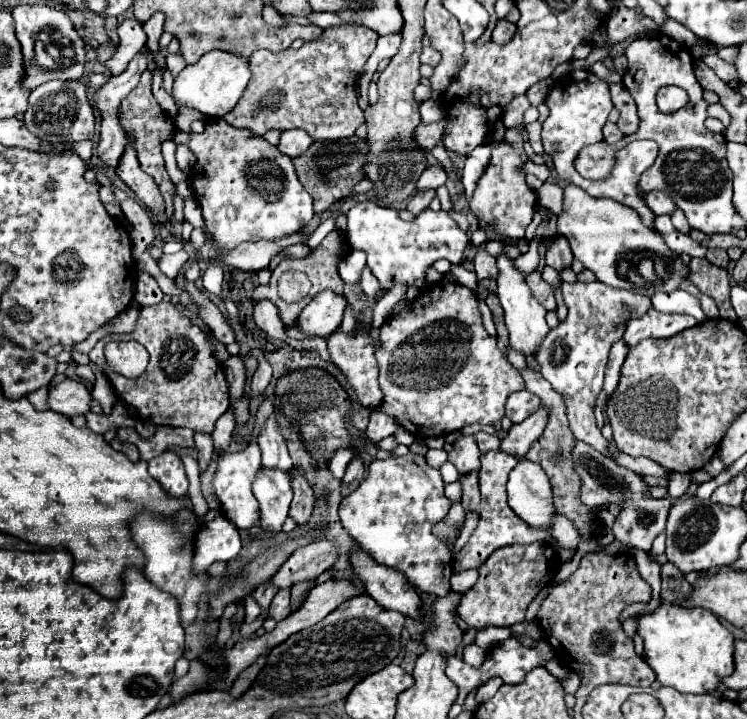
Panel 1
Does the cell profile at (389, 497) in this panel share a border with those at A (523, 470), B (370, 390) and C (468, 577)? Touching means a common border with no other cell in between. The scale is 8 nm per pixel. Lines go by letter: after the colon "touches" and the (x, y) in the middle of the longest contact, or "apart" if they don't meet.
A: apart
B: apart
C: touches (449, 581)

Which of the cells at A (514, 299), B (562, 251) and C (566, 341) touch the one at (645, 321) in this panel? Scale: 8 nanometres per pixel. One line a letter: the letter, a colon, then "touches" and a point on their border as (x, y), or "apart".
A: apart
B: apart
C: touches (633, 319)

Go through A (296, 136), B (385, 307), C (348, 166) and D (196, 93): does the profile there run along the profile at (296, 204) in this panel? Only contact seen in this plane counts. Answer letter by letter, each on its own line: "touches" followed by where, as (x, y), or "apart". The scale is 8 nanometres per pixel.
A: touches (281, 152)
B: apart
C: touches (302, 185)
D: touches (215, 117)

